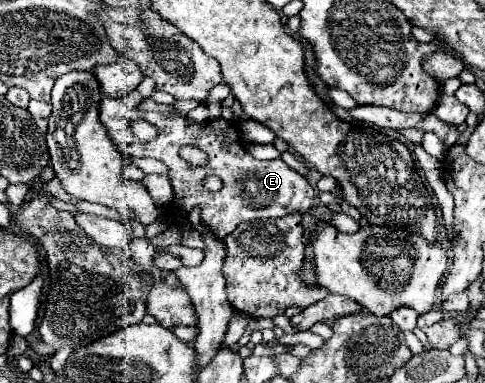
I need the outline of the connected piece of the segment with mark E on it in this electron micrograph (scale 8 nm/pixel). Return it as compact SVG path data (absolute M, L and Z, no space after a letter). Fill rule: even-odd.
M131 91L125 97L111 99L103 97L99 105L99 121L107 129L109 137L117 143L119 151L123 151L125 157L153 157L163 161L169 167L169 181L175 189L173 207L169 209L171 219L185 219L189 211L199 205L201 207L201 221L213 229L217 237L227 237L239 223L251 221L251 219L277 219L285 217L289 213L307 213L315 201L315 189L309 185L309 181L293 171L281 158L260 161L253 159L241 145L239 133L235 125L227 123L225 119L209 121L209 123L193 123L189 125L187 119L179 115L179 111L173 113L139 113L137 107L143 103L143 97L139 91ZM133 119L147 119L149 123L155 123L159 127L159 137L143 143L139 141L131 131ZM195 145L209 155L209 163L205 167L191 167L179 157L181 147ZM207 175L217 175L223 181L223 189L219 193L205 191L201 185Z

